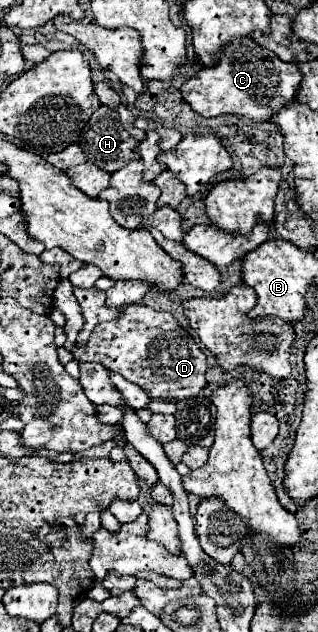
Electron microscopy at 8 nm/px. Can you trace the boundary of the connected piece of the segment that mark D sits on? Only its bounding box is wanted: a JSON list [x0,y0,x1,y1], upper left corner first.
[73,305,205,401]

